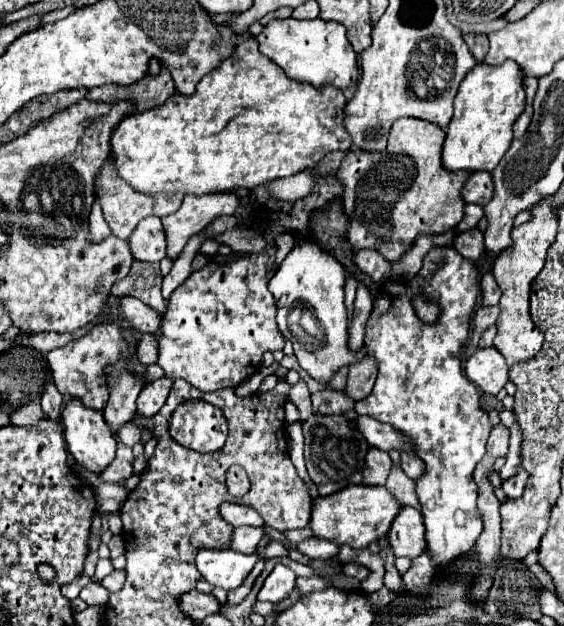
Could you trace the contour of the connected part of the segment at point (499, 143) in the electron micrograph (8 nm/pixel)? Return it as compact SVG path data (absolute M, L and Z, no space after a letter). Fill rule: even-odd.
M505 61L501 65L477 63L473 71L463 79L455 95L455 115L447 127L443 143L441 165L447 171L487 171L491 173L513 141L513 123L521 115L525 103L523 77L515 63Z

